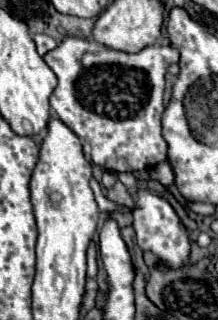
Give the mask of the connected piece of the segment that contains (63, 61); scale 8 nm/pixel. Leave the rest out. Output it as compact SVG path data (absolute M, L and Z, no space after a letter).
M66 37L56 49L44 55L44 61L58 77L58 85L50 97L52 111L66 127L70 127L78 135L84 151L96 165L114 173L142 171L166 159L166 141L162 137L160 117L164 113L164 75L172 63L178 63L178 51L174 47L152 45L136 55L128 55L122 51L112 51L96 41Z

